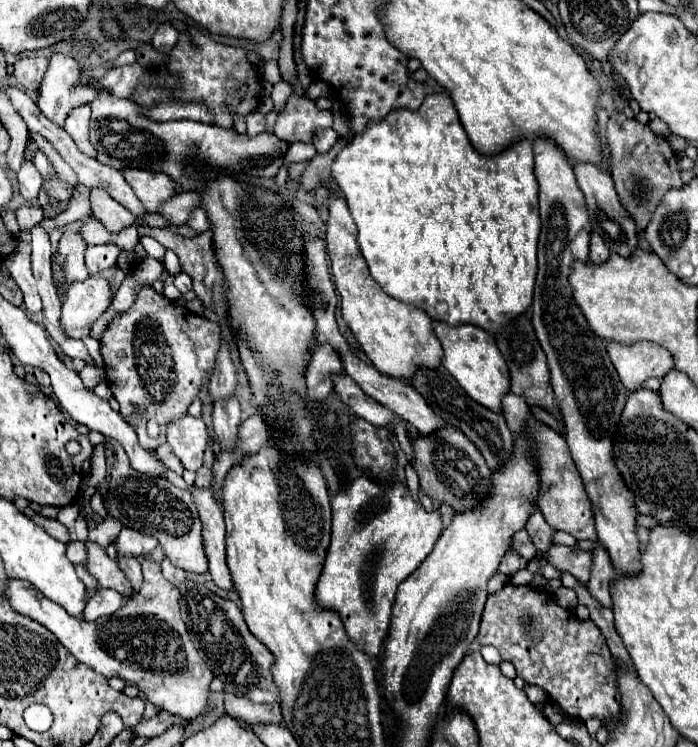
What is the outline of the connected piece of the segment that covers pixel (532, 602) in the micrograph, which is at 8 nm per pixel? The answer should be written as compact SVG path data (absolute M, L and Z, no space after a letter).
M506 584L488 596L478 642L482 646L496 646L502 660L516 666L520 678L544 688L550 700L556 702L570 718L616 718L620 714L620 692L606 638L592 620L578 620L574 616L576 614L572 610L558 606L548 592Z

